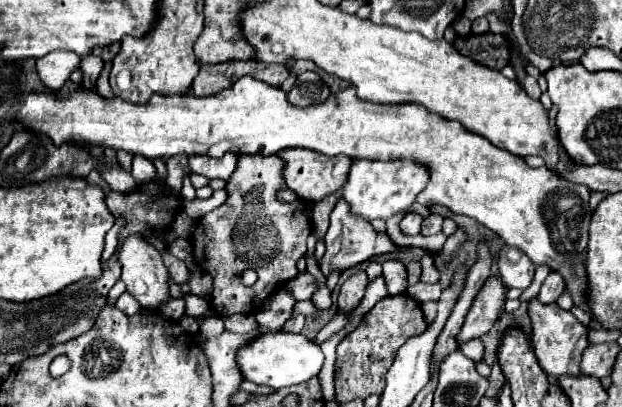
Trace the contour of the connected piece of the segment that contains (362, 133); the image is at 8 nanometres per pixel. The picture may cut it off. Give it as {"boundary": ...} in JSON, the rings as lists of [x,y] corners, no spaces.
{"boundary":[[[242,76],[234,86],[222,90],[216,96],[196,98],[192,94],[160,96],[154,94],[144,106],[130,106],[120,98],[102,98],[96,92],[86,92],[78,88],[70,98],[56,98],[54,94],[22,94],[18,100],[22,110],[20,120],[26,128],[48,134],[54,144],[78,142],[88,150],[112,148],[140,154],[148,160],[170,158],[176,154],[208,154],[222,158],[228,150],[234,154],[278,154],[284,148],[308,148],[322,152],[326,156],[350,156],[350,158],[368,158],[368,160],[416,160],[430,166],[430,188],[422,190],[416,202],[424,204],[436,200],[438,204],[450,208],[454,214],[464,214],[478,220],[482,226],[498,234],[506,244],[518,246],[534,266],[548,266],[552,272],[562,274],[566,292],[572,296],[574,304],[590,314],[590,304],[586,302],[588,294],[588,274],[586,274],[586,254],[588,254],[588,226],[592,210],[588,206],[590,192],[582,186],[570,186],[562,182],[558,174],[550,174],[546,166],[530,168],[524,158],[518,158],[506,150],[498,150],[484,136],[470,134],[456,120],[446,120],[438,114],[428,112],[418,104],[374,104],[362,102],[356,96],[354,86],[330,94],[324,104],[298,108],[290,106],[286,94],[280,88],[258,82],[250,76]]]}

